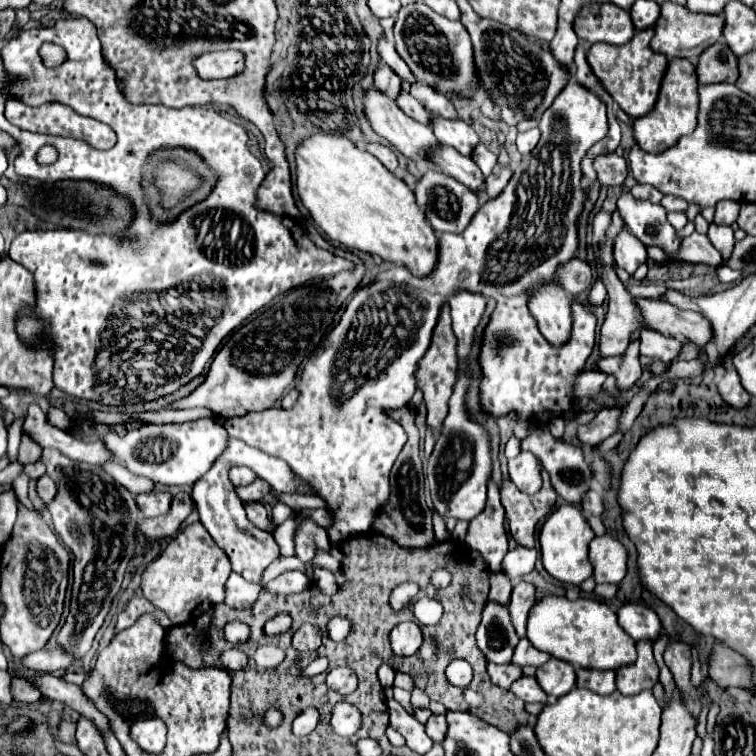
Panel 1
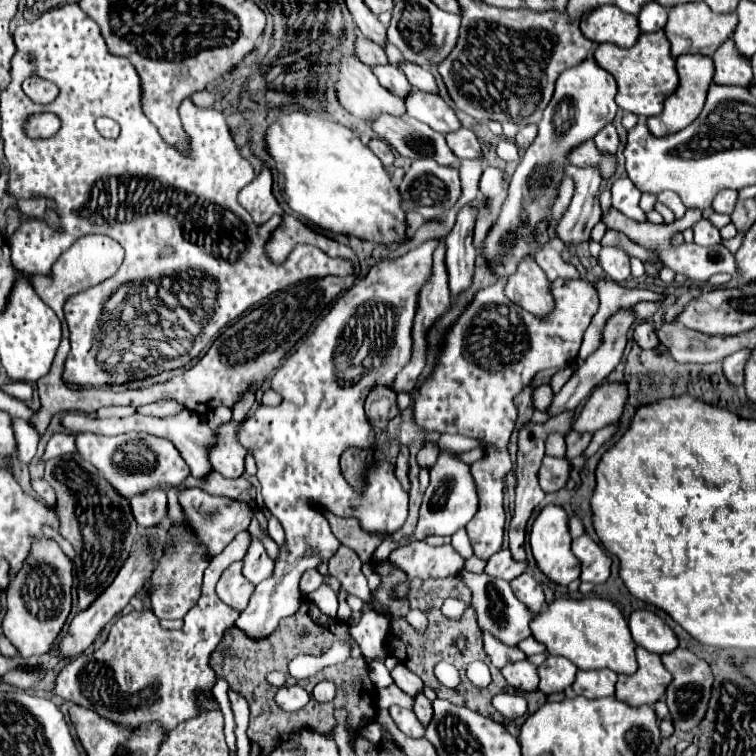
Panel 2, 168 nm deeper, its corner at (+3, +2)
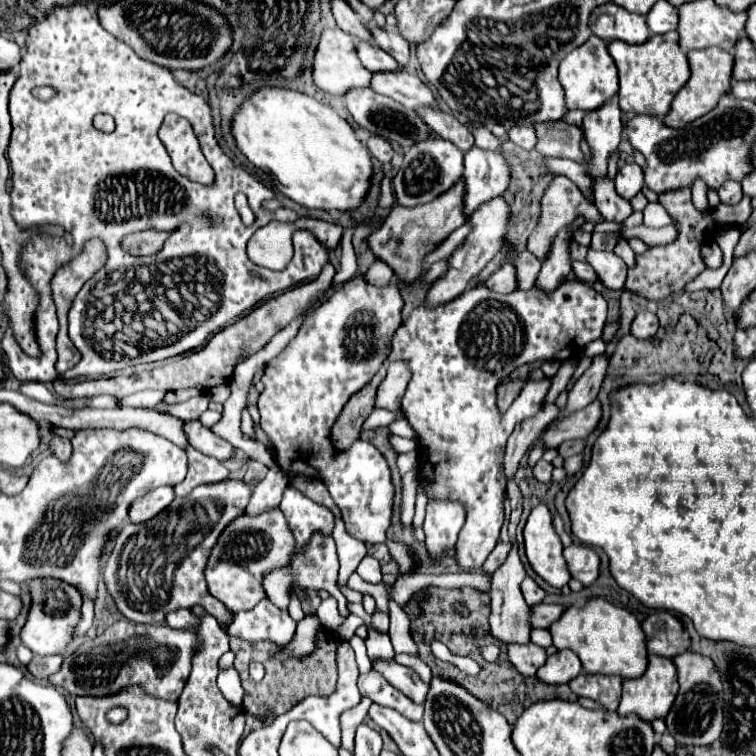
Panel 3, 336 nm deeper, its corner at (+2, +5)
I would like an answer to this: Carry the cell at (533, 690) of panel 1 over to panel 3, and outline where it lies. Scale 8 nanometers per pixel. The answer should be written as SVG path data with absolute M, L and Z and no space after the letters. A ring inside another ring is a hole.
M511 643L509 659L521 675L535 675L537 669L547 661L547 655L545 655L545 649L535 647L535 643L525 643L525 645Z

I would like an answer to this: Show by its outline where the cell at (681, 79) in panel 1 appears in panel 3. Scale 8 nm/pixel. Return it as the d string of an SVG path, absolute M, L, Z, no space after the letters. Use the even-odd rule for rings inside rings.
M711 47L711 49L701 49L701 51L689 51L687 57L689 57L689 65L691 65L691 79L675 95L671 111L663 117L663 121L675 129L681 129L687 123L707 115L719 103L719 99L731 91L731 67L735 63L731 53Z

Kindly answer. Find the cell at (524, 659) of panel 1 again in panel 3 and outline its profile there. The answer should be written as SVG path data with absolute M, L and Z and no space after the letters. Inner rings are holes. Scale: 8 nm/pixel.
M535 629L531 633L531 641L535 645L539 645L539 647L549 647L551 645L551 633L549 633L549 629Z

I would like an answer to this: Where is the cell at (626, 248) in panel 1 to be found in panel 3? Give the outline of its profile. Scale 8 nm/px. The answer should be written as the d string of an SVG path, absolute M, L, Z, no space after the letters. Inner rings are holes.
M593 251L587 253L587 263L595 269L597 279L607 289L623 289L627 277L627 265L613 251Z

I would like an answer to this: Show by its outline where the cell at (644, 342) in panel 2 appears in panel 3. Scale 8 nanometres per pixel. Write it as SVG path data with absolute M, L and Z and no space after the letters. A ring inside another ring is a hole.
M649 311L637 313L637 317L631 323L631 333L639 339L653 337L657 333L657 329L659 329L659 319L655 313L649 313Z

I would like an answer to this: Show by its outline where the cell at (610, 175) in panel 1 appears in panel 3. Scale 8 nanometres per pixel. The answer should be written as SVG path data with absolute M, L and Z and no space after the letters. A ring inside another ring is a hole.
M547 121L547 123L533 123L537 133L535 151L545 157L565 157L577 163L583 163L581 153L581 129L577 125L569 125L565 121Z

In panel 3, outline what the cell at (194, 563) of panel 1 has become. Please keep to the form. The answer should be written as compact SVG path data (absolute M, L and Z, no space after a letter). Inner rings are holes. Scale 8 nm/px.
M187 447L187 457L189 457L189 473L183 479L183 483L177 483L173 487L177 497L185 497L191 493L193 487L203 485L203 483L217 483L227 479L229 471L223 467L223 463L219 463L217 459L211 459L199 451L195 451L193 447Z

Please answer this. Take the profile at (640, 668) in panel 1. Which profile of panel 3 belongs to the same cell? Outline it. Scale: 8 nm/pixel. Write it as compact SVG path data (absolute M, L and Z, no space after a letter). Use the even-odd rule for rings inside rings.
M649 655L649 667L647 667L645 675L639 679L623 681L623 697L621 697L617 713L619 715L635 713L641 719L647 719L647 723L651 723L653 719L661 719L669 713L669 709L677 697L677 691L679 691L679 683L677 683L675 663L671 659L663 659L659 655Z

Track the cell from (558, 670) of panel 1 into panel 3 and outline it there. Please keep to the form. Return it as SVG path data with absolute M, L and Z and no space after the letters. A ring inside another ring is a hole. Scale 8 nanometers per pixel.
M561 649L555 655L551 655L543 667L539 667L537 677L543 683L561 685L561 683L569 683L579 673L581 673L579 657L569 649Z

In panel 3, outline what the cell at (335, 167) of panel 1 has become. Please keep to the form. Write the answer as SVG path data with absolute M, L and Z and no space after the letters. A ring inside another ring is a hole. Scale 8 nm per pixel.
M265 85L241 103L231 121L231 135L237 149L249 159L249 163L271 175L285 197L307 209L351 211L357 209L367 195L371 179L371 157L367 147L363 147L343 117L339 117L329 105L319 103L315 97L287 87Z

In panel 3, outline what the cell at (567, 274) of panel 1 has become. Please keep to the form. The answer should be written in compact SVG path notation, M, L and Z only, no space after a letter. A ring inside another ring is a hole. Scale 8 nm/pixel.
M511 251L511 261L515 263L515 269L517 269L517 275L519 275L519 289L531 289L537 275L539 275L539 269L541 269L541 263L527 251Z

